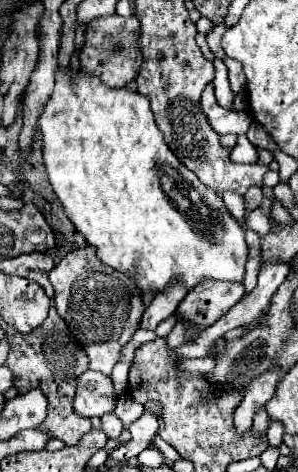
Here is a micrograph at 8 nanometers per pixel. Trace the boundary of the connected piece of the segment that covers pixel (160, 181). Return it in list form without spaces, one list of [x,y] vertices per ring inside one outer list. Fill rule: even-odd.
[[[71,65],[69,67],[57,67],[55,69],[55,89],[43,107],[43,115],[37,121],[37,129],[41,131],[43,161],[45,161],[45,167],[49,173],[51,187],[55,191],[55,195],[59,197],[59,201],[61,201],[65,213],[69,215],[71,223],[85,237],[85,241],[89,245],[97,247],[97,257],[101,259],[101,263],[105,263],[117,271],[133,273],[141,293],[147,293],[153,289],[161,291],[171,283],[171,279],[181,279],[187,289],[195,287],[197,281],[201,281],[203,277],[221,279],[221,281],[241,281],[243,279],[245,261],[247,261],[247,245],[245,245],[241,225],[237,221],[233,221],[233,217],[227,213],[221,197],[217,193],[213,193],[209,187],[201,185],[201,181],[197,181],[197,175],[193,171],[185,169],[185,165],[181,165],[181,161],[177,161],[177,157],[165,145],[165,139],[153,121],[153,113],[149,109],[149,99],[145,95],[131,91],[127,87],[111,89],[99,77],[93,77],[91,73],[85,73],[83,69],[73,69]]]

